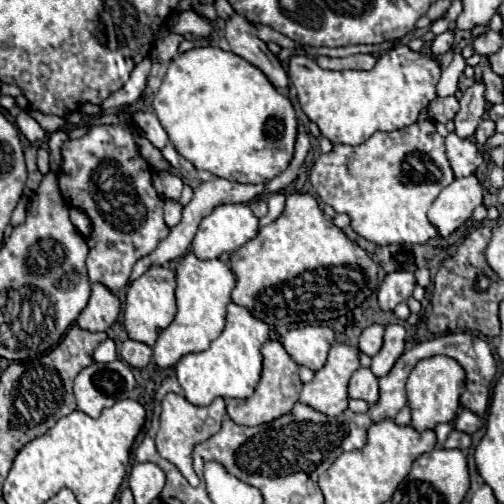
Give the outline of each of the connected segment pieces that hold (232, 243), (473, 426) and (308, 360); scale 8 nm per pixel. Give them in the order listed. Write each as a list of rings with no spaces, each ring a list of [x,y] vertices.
[[[221,204],[217,206],[209,216],[205,216],[199,224],[199,230],[193,238],[191,244],[191,252],[199,258],[199,260],[209,260],[209,258],[219,258],[225,252],[235,252],[237,248],[241,248],[245,242],[249,242],[259,230],[257,218],[253,216],[251,208],[247,204]]]
[[[463,408],[463,410],[459,412],[459,416],[455,418],[455,428],[461,430],[461,432],[467,432],[467,434],[477,432],[481,426],[483,426],[481,418],[479,418],[475,412],[467,410],[467,408]]]
[[[307,326],[307,328],[289,330],[281,338],[281,344],[287,350],[287,354],[295,360],[295,364],[317,372],[325,366],[327,352],[333,340],[335,340],[335,334],[331,328]]]

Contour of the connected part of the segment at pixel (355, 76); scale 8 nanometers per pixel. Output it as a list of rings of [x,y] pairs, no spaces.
[[[397,44],[391,50],[387,50],[369,72],[323,70],[309,54],[295,54],[291,56],[289,62],[289,78],[297,90],[297,98],[305,116],[319,126],[321,136],[329,138],[331,144],[347,144],[347,146],[359,146],[379,130],[391,132],[415,124],[419,120],[419,114],[427,108],[427,104],[437,98],[435,86],[439,82],[439,76],[441,76],[441,68],[437,58],[411,52],[405,44]]]

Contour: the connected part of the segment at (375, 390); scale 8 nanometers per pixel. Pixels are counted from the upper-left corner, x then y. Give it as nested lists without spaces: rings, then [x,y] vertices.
[[[359,368],[349,382],[349,398],[365,400],[367,404],[375,404],[379,400],[379,384],[369,368]]]

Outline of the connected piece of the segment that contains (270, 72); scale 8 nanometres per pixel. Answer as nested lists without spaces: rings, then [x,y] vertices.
[[[239,14],[231,16],[227,20],[225,38],[231,46],[231,52],[245,58],[253,66],[257,66],[271,80],[271,84],[275,88],[279,88],[279,90],[287,88],[287,84],[289,84],[287,72],[283,70],[283,66],[279,64],[275,54],[267,48],[267,44],[263,40],[259,40],[259,36],[255,34],[251,22],[247,22]]]

